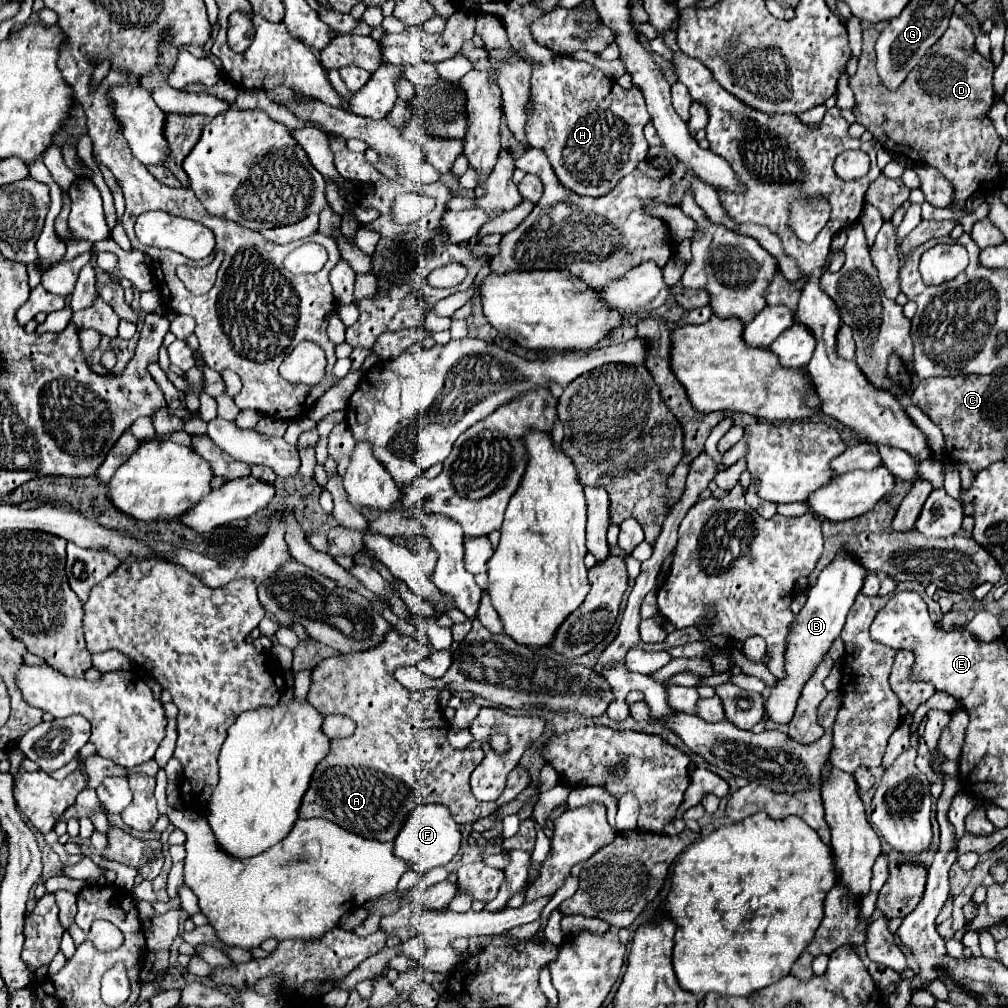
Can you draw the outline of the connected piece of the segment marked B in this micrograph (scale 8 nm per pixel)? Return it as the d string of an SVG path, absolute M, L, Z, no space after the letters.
M840 549L840 553L834 555L830 565L822 569L818 581L808 589L808 601L802 607L802 611L796 615L796 625L792 625L792 633L786 641L786 677L778 681L778 685L772 689L766 701L766 713L772 721L788 723L792 719L804 683L812 677L824 653L828 653L832 641L840 635L846 615L854 605L856 595L862 589L862 581L866 579L866 573L868 573L866 567L860 565L860 561L852 553Z

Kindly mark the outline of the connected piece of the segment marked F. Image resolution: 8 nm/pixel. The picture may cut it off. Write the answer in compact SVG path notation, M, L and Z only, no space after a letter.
M420 805L410 813L406 819L402 831L398 833L394 841L394 853L410 863L410 869L414 869L418 875L424 875L426 871L434 867L448 865L454 855L460 851L460 825L452 819L448 807L442 805Z

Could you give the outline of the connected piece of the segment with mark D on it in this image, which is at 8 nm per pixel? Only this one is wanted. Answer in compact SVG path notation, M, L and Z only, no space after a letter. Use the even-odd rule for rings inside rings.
M952 15L950 27L942 35L942 39L938 39L928 49L924 59L910 71L906 81L898 87L896 96L891 97L892 91L882 85L876 72L876 37L878 29L874 25L864 29L858 71L854 77L850 77L850 87L856 99L852 113L856 121L862 123L868 131L872 131L876 141L880 141L880 145L890 153L904 153L912 161L926 161L936 167L954 185L954 209L962 211L966 199L976 189L980 189L982 185L994 187L994 181L1000 179L996 151L1002 139L996 133L992 121L988 119L988 111L994 103L994 65L976 51L972 29L958 15ZM890 99L895 103L891 107L885 104L888 112L887 121L884 121L888 123L886 131L886 127L882 127L882 115L874 115L871 101Z

